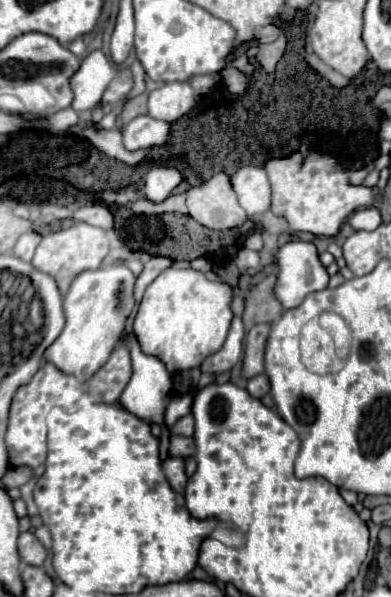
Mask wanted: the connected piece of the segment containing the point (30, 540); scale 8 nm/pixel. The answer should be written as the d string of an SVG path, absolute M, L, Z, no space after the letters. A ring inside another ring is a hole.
M26 531L26 533L20 533L20 539L18 539L18 551L20 551L20 557L26 565L36 565L40 567L46 559L46 549L44 545L36 539L36 535L32 531Z

